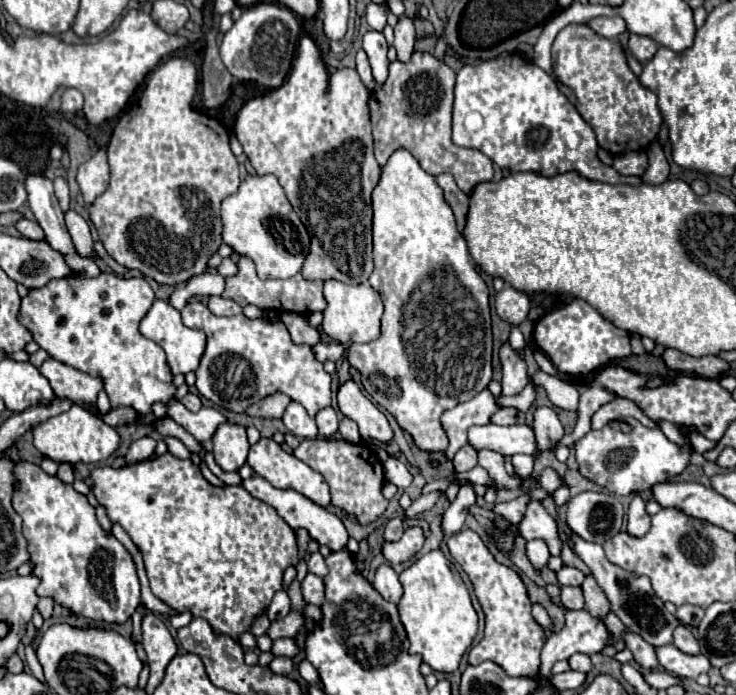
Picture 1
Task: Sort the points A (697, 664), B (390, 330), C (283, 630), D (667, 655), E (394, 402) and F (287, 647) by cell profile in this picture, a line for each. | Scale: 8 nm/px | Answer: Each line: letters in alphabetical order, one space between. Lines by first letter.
A D
B E
C
F

